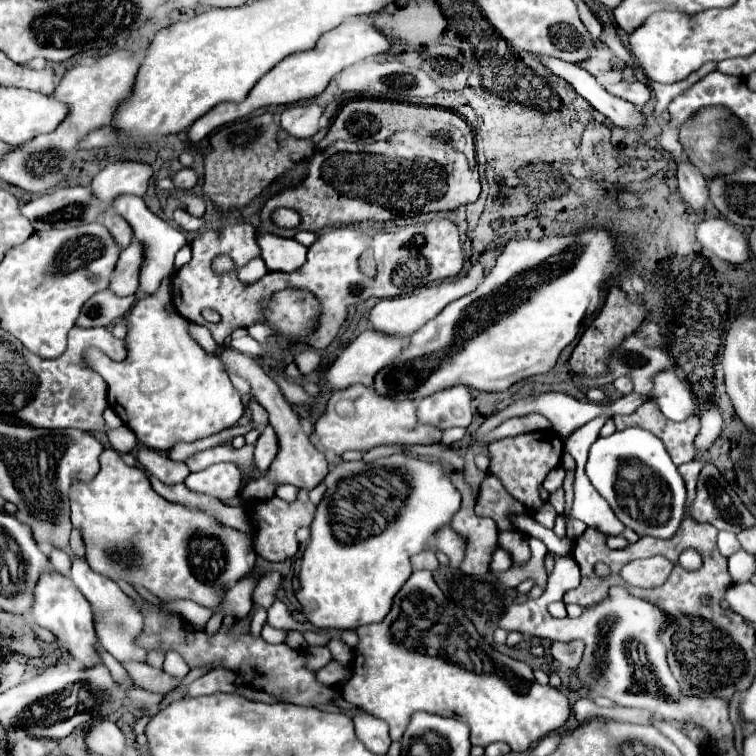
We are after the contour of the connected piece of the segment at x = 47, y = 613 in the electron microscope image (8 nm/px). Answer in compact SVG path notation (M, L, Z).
M58 572L44 574L34 590L34 606L32 606L32 620L52 630L52 634L58 638L58 642L64 642L68 654L80 662L82 666L96 666L100 662L98 658L98 638L94 632L94 618L92 608L88 600L76 590L74 582Z

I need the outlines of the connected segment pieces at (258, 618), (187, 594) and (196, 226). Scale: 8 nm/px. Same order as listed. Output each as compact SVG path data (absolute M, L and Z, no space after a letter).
M258 608L258 610L256 610L256 616L252 618L252 628L250 628L252 638L260 636L260 630L262 630L264 624L266 624L266 610L264 610L264 608Z
M106 448L100 454L100 472L92 482L72 486L72 524L82 532L86 544L86 562L98 574L104 574L112 580L124 580L130 586L144 586L160 602L174 600L192 600L206 608L216 608L222 600L226 586L244 578L256 560L256 552L246 536L234 528L224 526L218 518L204 512L202 508L188 508L184 504L168 502L158 496L144 470L128 466L122 456Z
M177 208L173 215L174 222L182 230L202 230L204 228L204 218L196 218L188 214L183 208Z

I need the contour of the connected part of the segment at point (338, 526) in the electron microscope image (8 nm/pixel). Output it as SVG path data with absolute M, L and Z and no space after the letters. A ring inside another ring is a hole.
M394 454L394 456L388 456L388 458L380 458L372 464L364 464L362 460L360 462L342 462L338 464L328 476L326 476L326 494L322 498L322 502L318 504L318 510L316 510L316 516L310 524L310 530L312 530L312 538L310 538L310 544L308 548L304 550L304 556L302 556L302 566L300 566L300 574L298 574L298 580L300 580L300 588L294 592L296 600L300 602L302 606L302 612L306 616L306 620L316 626L316 628L334 628L334 630L356 630L358 626L364 626L364 624L372 624L372 622L382 622L384 616L390 612L390 606L392 606L392 598L396 596L396 592L402 588L402 584L410 578L412 574L412 566L410 566L410 556L424 550L426 548L426 540L442 526L446 526L452 516L456 514L456 510L460 508L460 492L454 488L454 484L450 482L450 478L442 472L442 468L438 464L428 464L428 462L420 462L420 460L414 460L414 458L406 458L404 454Z

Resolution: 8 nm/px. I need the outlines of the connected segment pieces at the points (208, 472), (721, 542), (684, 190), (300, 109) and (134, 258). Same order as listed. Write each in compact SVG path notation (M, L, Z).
M212 464L206 470L192 472L186 478L192 492L214 496L216 500L232 500L240 490L240 470L236 464Z
M718 532L718 550L728 558L740 550L740 542L732 532Z
M686 160L678 166L678 194L680 194L682 202L694 212L704 210L704 206L708 202L706 178L700 174L698 168L694 168Z
M314 102L294 104L280 114L280 126L296 138L308 138L308 134L318 132L320 116L322 116L322 108Z
M132 242L128 248L120 252L118 264L112 272L108 290L116 296L132 296L138 290L138 270L142 264L142 248L138 242Z

